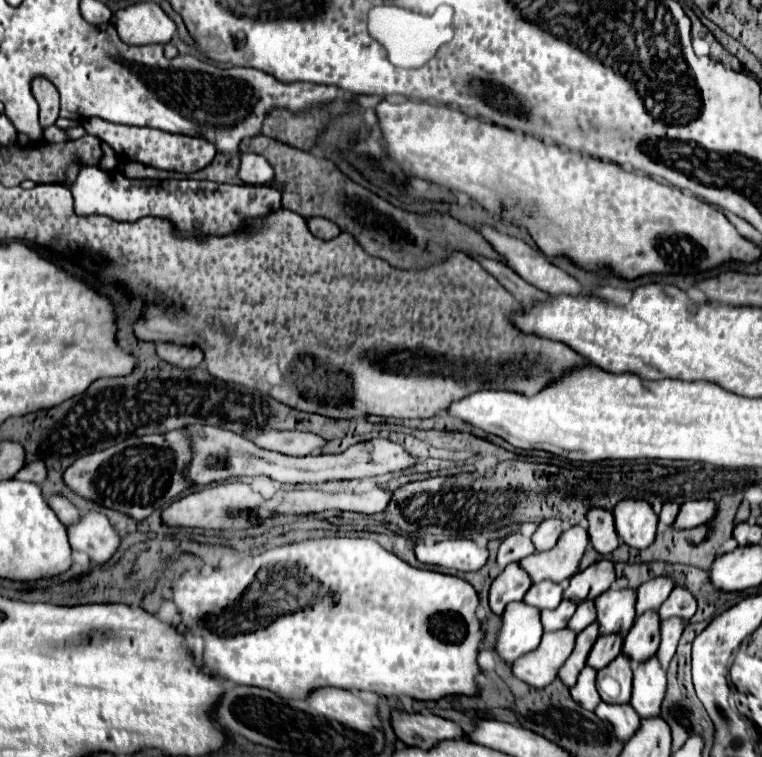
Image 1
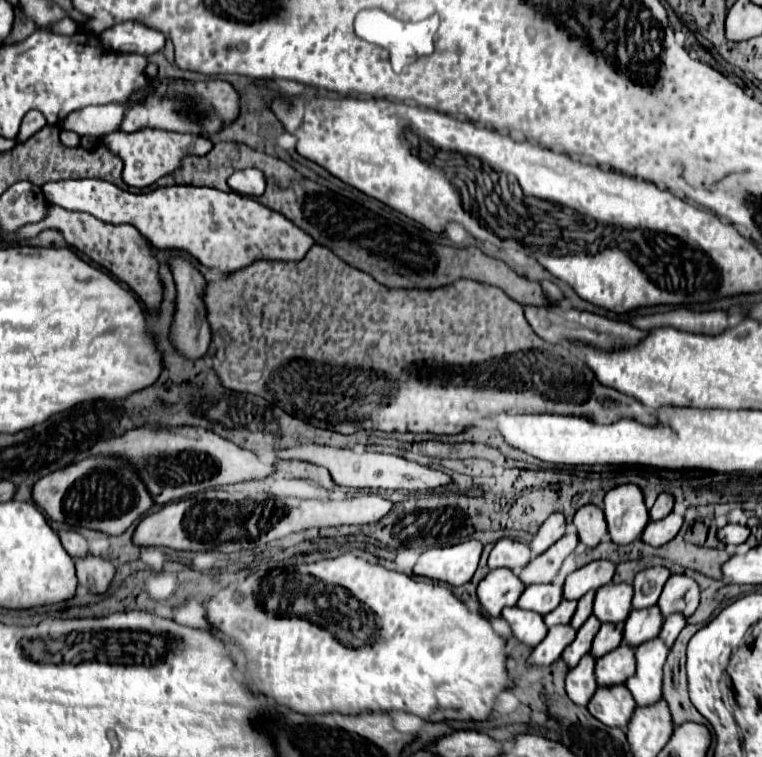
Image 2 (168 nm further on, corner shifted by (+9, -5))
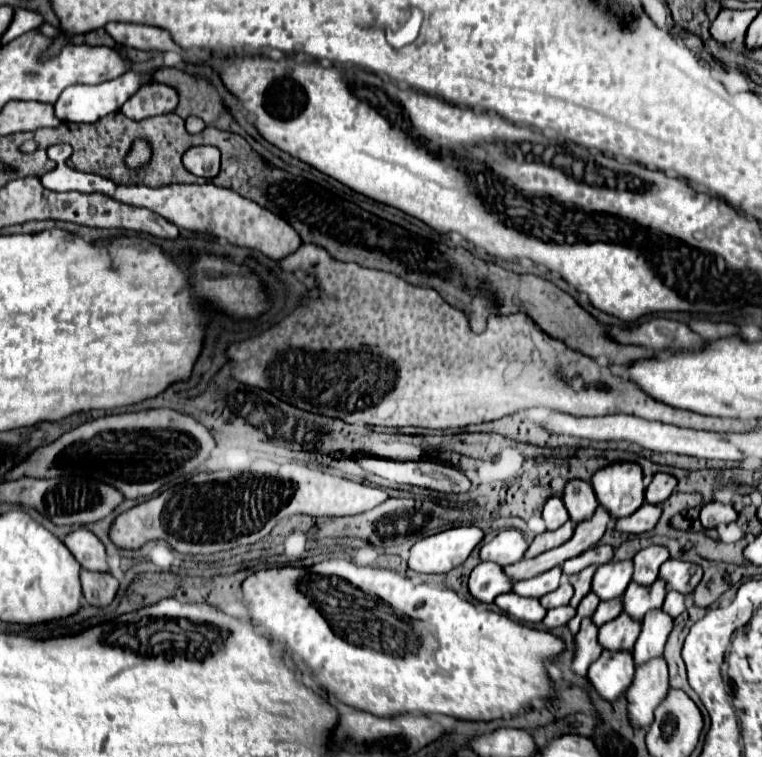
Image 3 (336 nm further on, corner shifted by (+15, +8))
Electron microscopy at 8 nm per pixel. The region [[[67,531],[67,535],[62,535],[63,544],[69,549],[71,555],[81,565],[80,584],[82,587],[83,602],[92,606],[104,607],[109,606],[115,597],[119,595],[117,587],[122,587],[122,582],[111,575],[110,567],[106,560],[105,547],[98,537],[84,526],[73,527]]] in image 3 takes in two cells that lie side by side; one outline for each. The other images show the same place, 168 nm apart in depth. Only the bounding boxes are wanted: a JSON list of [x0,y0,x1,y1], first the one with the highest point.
[[62,526,110,572],[80,568,121,608]]

